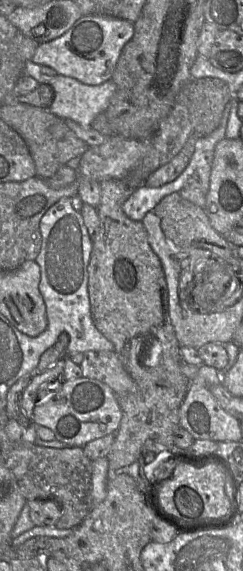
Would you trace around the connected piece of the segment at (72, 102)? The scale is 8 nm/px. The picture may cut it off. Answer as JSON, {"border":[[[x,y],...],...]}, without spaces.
{"border":[[[28,60],[24,67],[24,74],[37,80],[40,84],[50,85],[54,90],[54,99],[48,107],[48,111],[61,119],[70,119],[83,128],[90,128],[94,118],[107,110],[110,100],[116,91],[116,85],[112,79],[100,85],[87,85],[71,77],[56,74],[47,76],[41,73],[41,66]]]}

